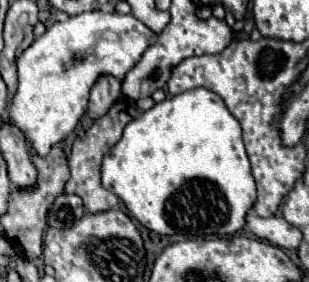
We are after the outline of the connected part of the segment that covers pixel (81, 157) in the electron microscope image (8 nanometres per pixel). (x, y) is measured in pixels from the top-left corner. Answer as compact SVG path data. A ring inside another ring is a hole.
M124 99L124 101L118 101L110 107L110 111L106 115L102 115L100 119L94 121L94 125L86 131L84 137L76 137L74 145L72 145L72 155L68 159L68 167L70 167L70 179L64 187L64 193L74 193L78 195L82 201L84 201L84 209L88 213L100 213L100 211L108 211L112 207L118 205L118 197L104 189L100 185L100 163L102 163L102 157L110 151L110 147L122 137L122 131L124 127L136 119L140 115L140 111L136 109L134 101L132 99Z

